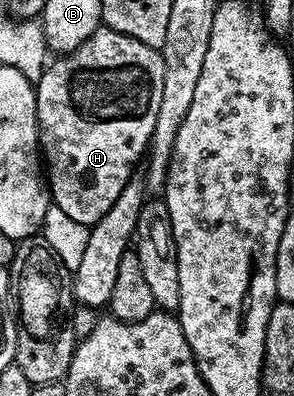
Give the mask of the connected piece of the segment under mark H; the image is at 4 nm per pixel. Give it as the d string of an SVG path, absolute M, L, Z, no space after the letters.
M107 28L95 30L76 50L72 50L66 56L57 57L55 61L45 65L44 75L40 77L39 82L35 83L36 126L40 130L40 149L42 162L46 167L46 185L55 206L62 208L62 212L66 212L66 216L78 220L78 224L86 224L90 228L95 222L102 220L102 216L106 216L106 212L110 212L114 200L118 200L122 188L126 188L126 184L137 173L138 167L145 157L148 142L151 141L154 132L154 120L158 120L158 108L162 108L164 61L157 47L147 46L122 32L114 32Z

